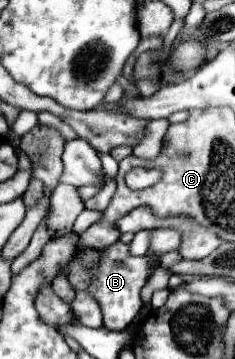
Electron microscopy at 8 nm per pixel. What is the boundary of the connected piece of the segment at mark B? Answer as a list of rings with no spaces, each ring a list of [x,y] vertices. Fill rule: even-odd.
[[[113,243],[107,249],[101,251],[103,257],[99,261],[99,269],[95,271],[95,281],[89,285],[89,293],[99,301],[103,311],[105,327],[109,329],[125,329],[131,325],[135,315],[141,309],[141,297],[139,291],[147,283],[147,279],[153,273],[153,259],[151,257],[131,257],[127,243]]]

